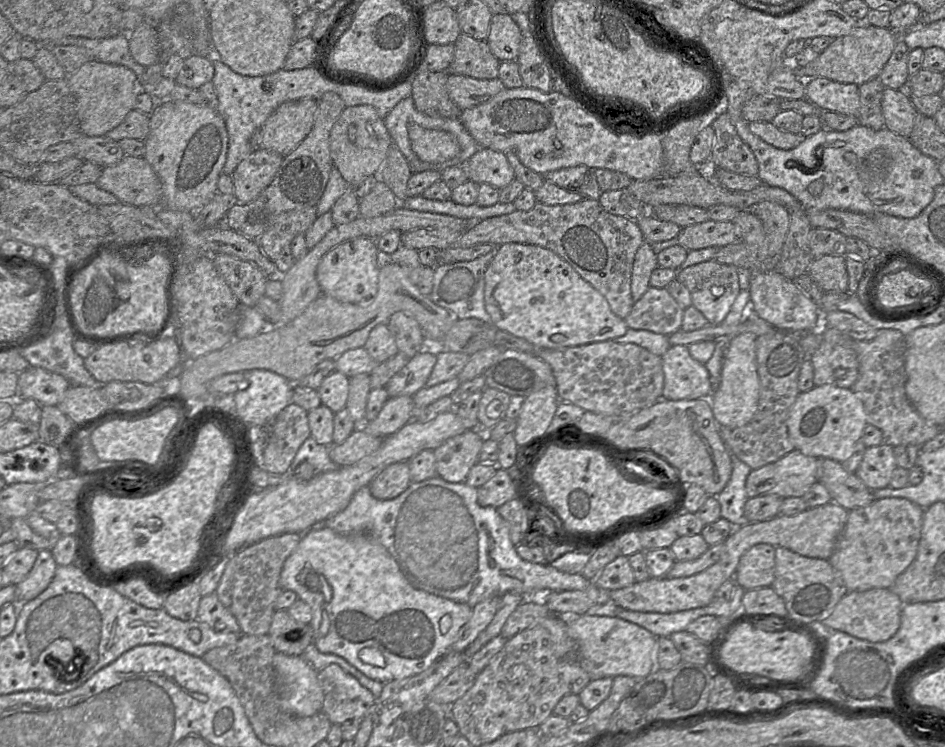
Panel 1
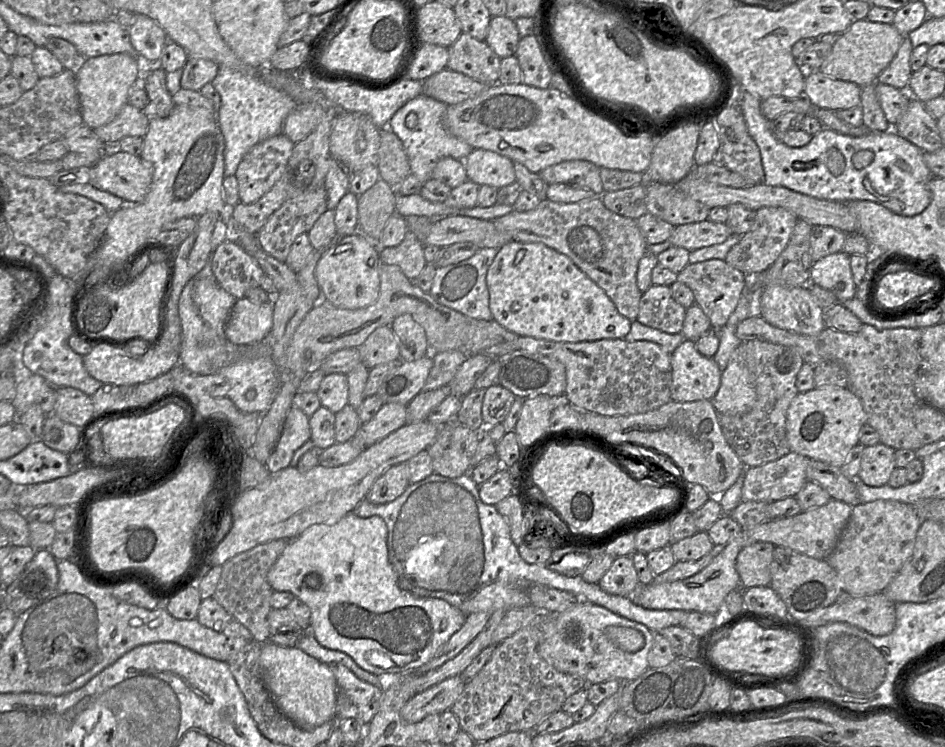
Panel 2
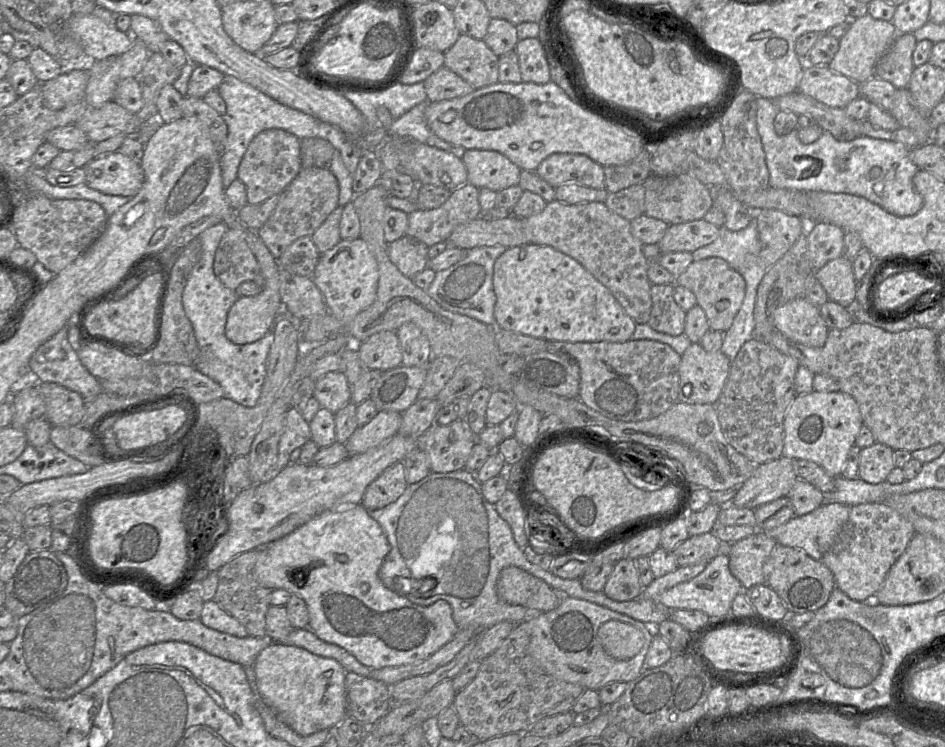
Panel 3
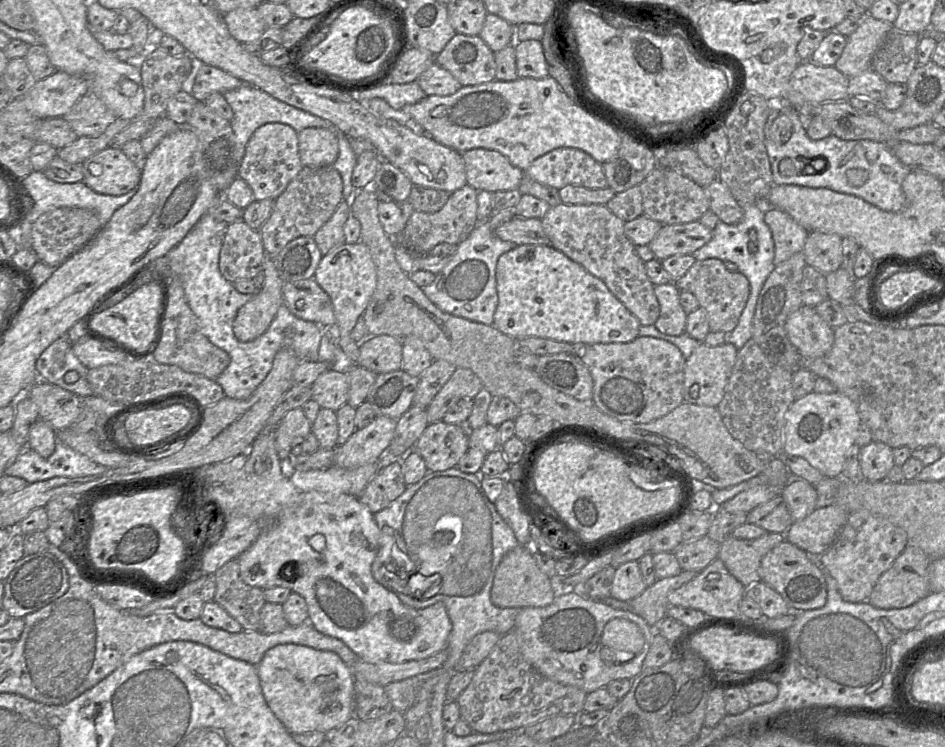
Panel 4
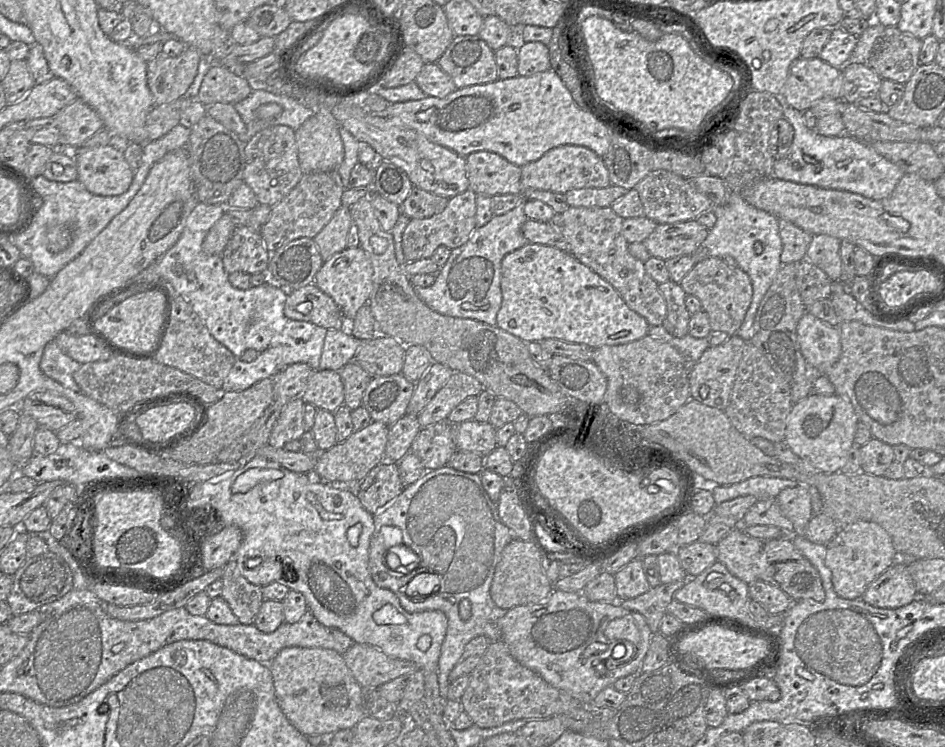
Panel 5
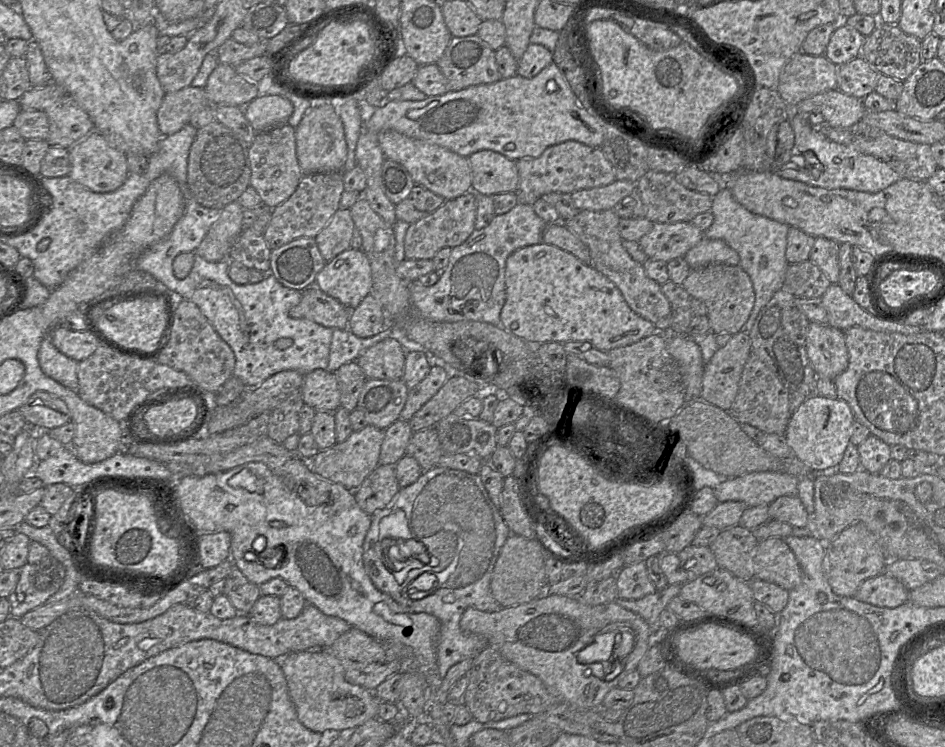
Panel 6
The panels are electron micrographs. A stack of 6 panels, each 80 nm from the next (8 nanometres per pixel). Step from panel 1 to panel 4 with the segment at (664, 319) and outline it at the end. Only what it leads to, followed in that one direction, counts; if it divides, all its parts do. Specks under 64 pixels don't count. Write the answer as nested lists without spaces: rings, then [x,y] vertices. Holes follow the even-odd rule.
[[[674,282],[655,285],[654,293],[660,306],[660,314],[654,326],[671,336],[686,333],[687,315],[680,304],[680,290]]]

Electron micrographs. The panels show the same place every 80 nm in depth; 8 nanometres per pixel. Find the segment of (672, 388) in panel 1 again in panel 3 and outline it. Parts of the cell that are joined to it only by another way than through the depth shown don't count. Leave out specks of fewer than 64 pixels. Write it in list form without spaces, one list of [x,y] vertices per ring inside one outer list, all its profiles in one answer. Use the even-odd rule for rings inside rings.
[[[691,343],[681,356],[679,402],[715,405],[728,379],[731,363],[721,351],[708,352],[700,343]]]

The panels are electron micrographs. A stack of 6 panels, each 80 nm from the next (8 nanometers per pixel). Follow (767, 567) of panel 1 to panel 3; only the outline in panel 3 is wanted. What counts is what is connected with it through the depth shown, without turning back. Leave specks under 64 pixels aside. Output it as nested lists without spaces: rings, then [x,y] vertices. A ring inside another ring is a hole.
[[[759,530],[731,545],[724,545],[729,569],[743,589],[765,583],[764,564],[776,545],[773,538]]]

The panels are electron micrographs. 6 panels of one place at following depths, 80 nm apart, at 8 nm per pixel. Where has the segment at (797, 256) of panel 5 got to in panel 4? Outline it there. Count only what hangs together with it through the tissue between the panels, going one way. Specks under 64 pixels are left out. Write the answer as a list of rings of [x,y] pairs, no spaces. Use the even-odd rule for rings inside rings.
[[[766,207],[765,222],[771,229],[775,244],[775,266],[793,254],[803,251],[810,231],[795,221],[787,212],[776,207]]]

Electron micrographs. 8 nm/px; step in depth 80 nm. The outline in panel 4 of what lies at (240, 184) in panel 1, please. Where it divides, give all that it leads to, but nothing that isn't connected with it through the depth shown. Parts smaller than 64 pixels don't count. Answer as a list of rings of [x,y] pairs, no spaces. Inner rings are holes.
[[[267,123],[249,139],[238,169],[238,177],[252,189],[256,201],[275,200],[303,168],[299,156],[298,132],[283,123]]]

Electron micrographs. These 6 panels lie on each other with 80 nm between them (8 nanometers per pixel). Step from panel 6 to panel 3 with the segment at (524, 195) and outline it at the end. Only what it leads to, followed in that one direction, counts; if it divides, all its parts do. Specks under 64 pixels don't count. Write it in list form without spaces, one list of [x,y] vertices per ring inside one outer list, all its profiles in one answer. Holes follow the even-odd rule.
[[[551,154],[539,164],[535,172],[554,188],[563,183],[605,188],[604,167],[582,154]]]

